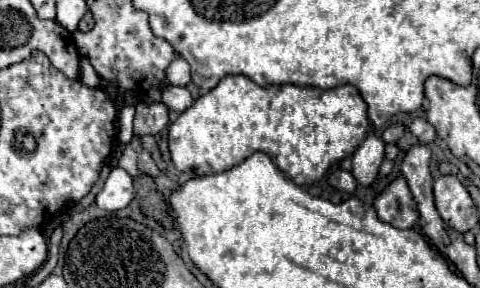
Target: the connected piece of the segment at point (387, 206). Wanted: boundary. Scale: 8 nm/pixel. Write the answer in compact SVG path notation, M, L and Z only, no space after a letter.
M404 177L394 179L382 195L374 199L374 209L378 211L378 217L398 229L410 229L418 221L416 201L410 193L410 187Z

